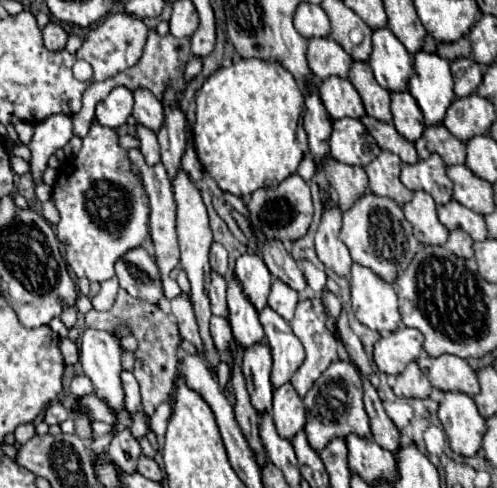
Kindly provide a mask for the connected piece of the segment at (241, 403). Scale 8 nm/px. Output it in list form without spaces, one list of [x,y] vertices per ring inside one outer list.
[[[235,344],[231,346],[231,350],[237,356],[235,366],[233,366],[233,390],[235,390],[235,398],[237,398],[235,408],[233,408],[235,418],[237,418],[237,424],[245,436],[245,440],[249,442],[249,448],[255,454],[259,468],[263,468],[267,464],[267,454],[265,454],[265,448],[263,448],[261,438],[259,438],[259,414],[255,412],[255,408],[249,402],[249,394],[245,390],[245,380],[241,374],[241,354],[243,352]]]

